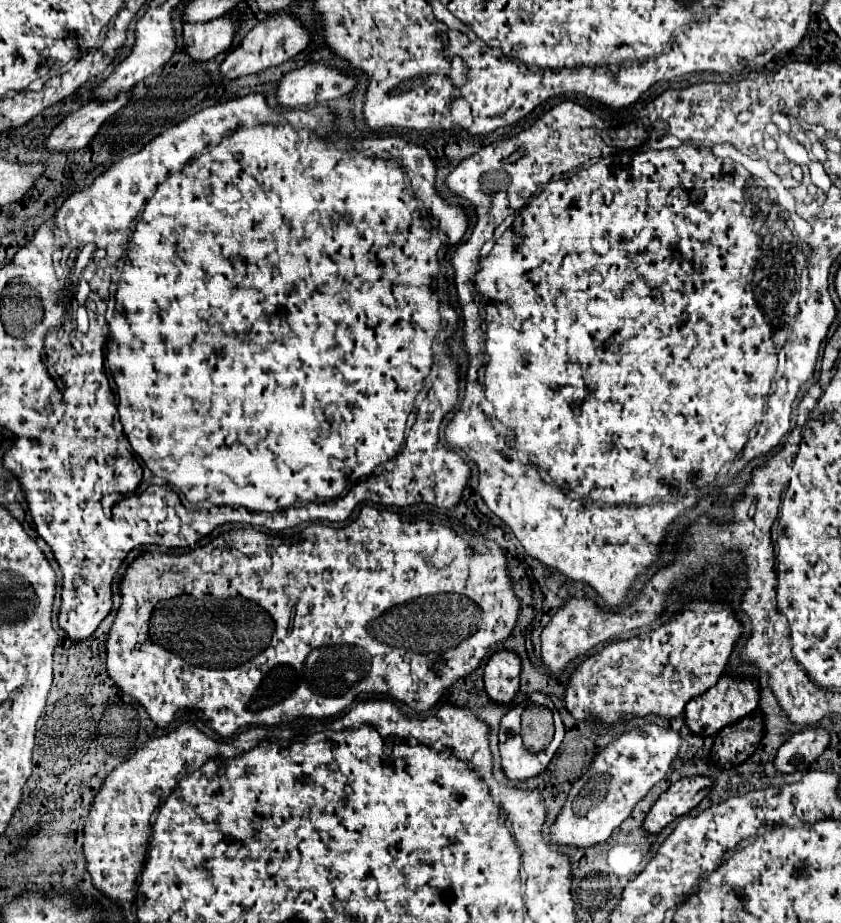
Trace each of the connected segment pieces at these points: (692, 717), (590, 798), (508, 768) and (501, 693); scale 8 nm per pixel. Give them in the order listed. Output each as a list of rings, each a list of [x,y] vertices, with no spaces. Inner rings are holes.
[[[720,676],[720,680],[708,688],[706,692],[702,692],[700,696],[692,698],[686,704],[686,724],[690,726],[690,730],[694,734],[700,736],[712,736],[716,732],[720,732],[724,726],[744,718],[746,714],[750,714],[752,710],[756,710],[760,700],[760,690],[758,690],[758,682],[750,680],[750,678],[734,678],[734,676]]]
[[[646,724],[644,728],[624,732],[610,744],[598,748],[590,770],[574,782],[562,812],[552,824],[552,842],[588,848],[608,840],[612,830],[630,816],[632,808],[650,792],[650,788],[666,776],[670,764],[678,756],[680,744],[682,738],[678,732]]]
[[[512,706],[500,720],[500,756],[502,768],[510,780],[526,780],[544,772],[564,738],[564,724],[560,720],[560,714],[554,710],[556,736],[552,738],[552,744],[544,748],[544,752],[536,752],[536,756],[532,756],[532,752],[528,752],[528,748],[522,744],[520,708],[522,706]]]
[[[512,650],[494,652],[484,668],[488,696],[498,704],[510,704],[520,686],[520,656]]]

